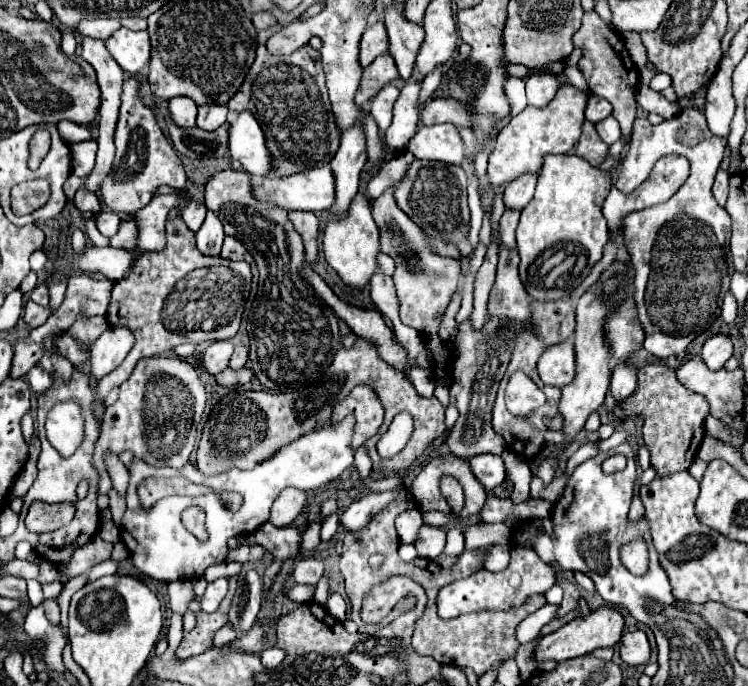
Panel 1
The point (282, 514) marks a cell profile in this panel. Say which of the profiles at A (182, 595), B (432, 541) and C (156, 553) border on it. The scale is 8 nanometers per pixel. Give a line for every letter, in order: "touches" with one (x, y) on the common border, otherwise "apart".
A: apart
B: apart
C: touches (279, 494)

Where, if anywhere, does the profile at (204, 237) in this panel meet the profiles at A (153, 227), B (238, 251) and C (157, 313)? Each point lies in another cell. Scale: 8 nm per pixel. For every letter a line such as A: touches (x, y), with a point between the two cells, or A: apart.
A: apart
B: touches (221, 245)
C: touches (200, 250)

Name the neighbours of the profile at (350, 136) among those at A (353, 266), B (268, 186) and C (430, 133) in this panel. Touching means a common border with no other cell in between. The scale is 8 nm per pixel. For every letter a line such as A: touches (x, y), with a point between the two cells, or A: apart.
A: touches (347, 208)
B: touches (335, 187)
C: apart

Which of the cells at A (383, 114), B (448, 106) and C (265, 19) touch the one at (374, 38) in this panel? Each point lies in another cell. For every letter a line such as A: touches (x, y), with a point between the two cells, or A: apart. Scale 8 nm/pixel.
A: apart
B: apart
C: apart

